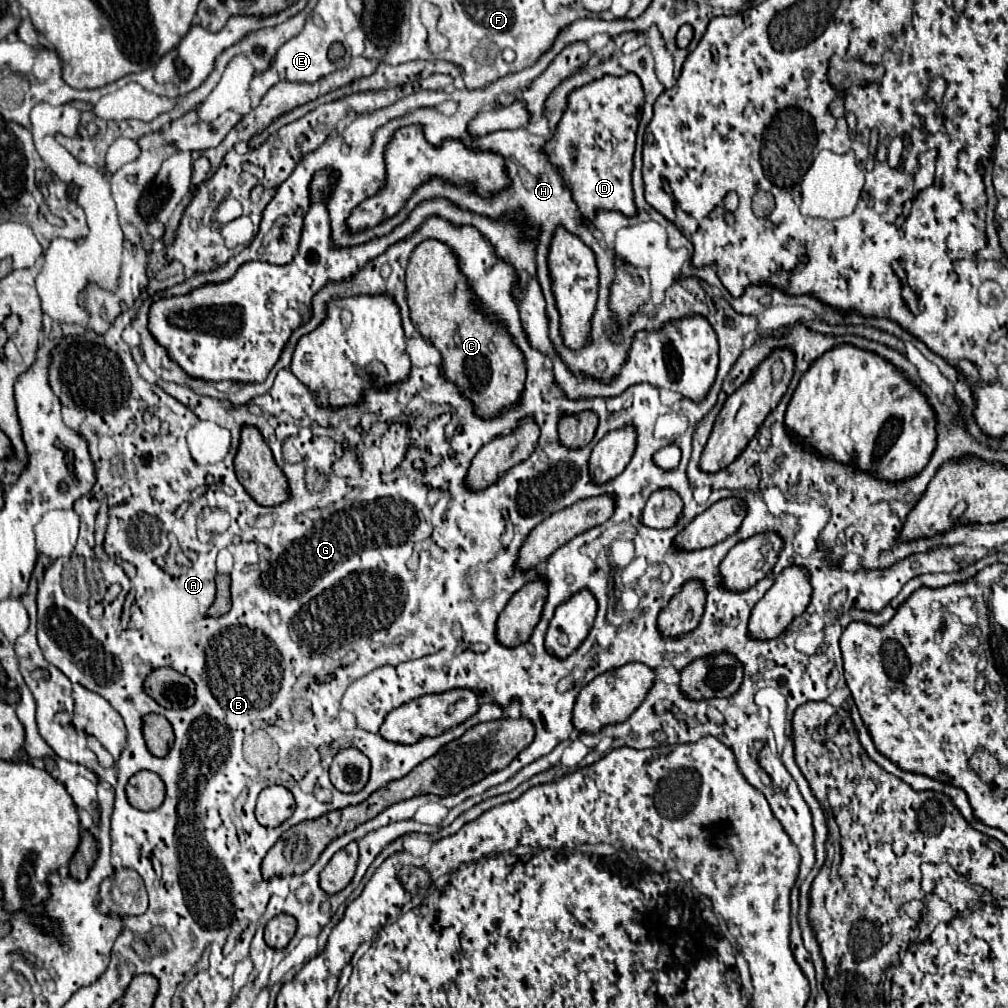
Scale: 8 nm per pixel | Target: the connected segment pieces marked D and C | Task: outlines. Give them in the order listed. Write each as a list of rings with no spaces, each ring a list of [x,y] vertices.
[[[633,73],[623,77],[605,75],[571,93],[553,147],[555,159],[565,163],[557,167],[561,167],[565,181],[573,189],[573,199],[583,217],[593,217],[597,209],[615,209],[623,215],[635,215],[631,171],[643,101],[645,93],[641,81],[633,77]]]
[[[425,241],[413,251],[407,267],[407,303],[413,325],[441,353],[443,379],[457,385],[461,395],[475,405],[481,419],[493,419],[503,409],[521,403],[525,383],[523,355],[503,325],[473,307],[467,281],[447,245]]]

